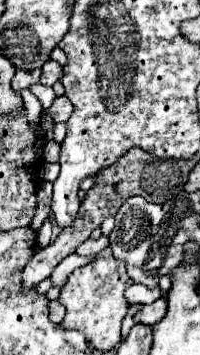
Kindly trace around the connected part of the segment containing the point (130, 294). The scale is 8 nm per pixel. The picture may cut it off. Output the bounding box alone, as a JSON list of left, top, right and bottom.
[125,284,161,304]

